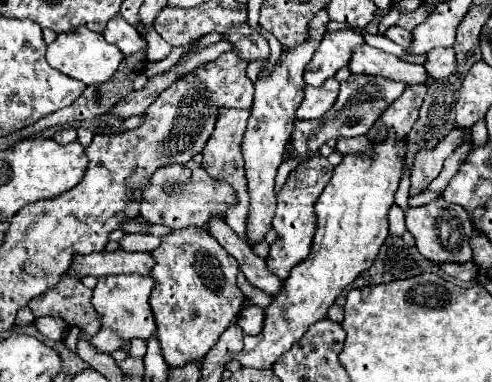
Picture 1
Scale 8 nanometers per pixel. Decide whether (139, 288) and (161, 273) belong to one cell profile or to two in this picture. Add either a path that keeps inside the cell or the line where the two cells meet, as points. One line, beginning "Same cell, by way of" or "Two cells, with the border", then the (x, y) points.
Two cells, with the border (149, 276), (154, 280), (155, 283), (149, 298), (149, 302), (153, 311), (153, 316), (156, 322), (155, 335)

